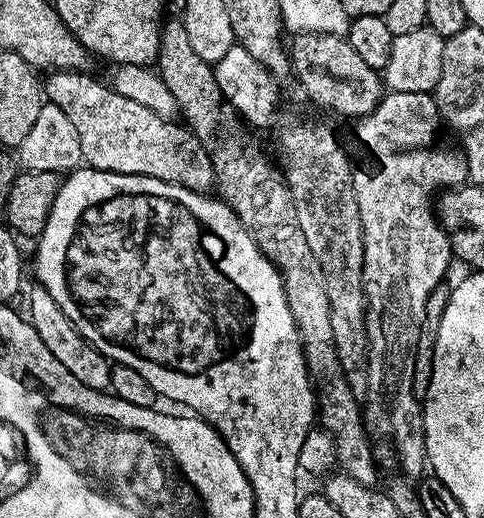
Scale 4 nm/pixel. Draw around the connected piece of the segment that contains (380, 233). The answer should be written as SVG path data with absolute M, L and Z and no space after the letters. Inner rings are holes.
M438 146L429 150L415 148L412 152L391 152L383 155L383 160L374 160L371 164L362 164L353 169L352 179L354 182L354 201L360 210L360 226L362 227L362 237L364 238L364 290L368 290L366 296L366 330L367 330L367 376L368 388L364 401L364 423L366 431L371 437L390 436L394 443L394 452L398 455L398 464L408 475L418 478L423 475L422 467L427 467L426 440L422 437L422 404L420 397L414 392L414 371L416 370L416 342L420 342L420 326L424 322L424 306L428 306L428 294L436 290L438 284L447 279L446 271L450 268L452 253L450 251L450 240L446 237L446 232L436 215L435 197L443 190L453 189L455 186L462 186L467 183L466 161L461 155L454 152L441 152Z

